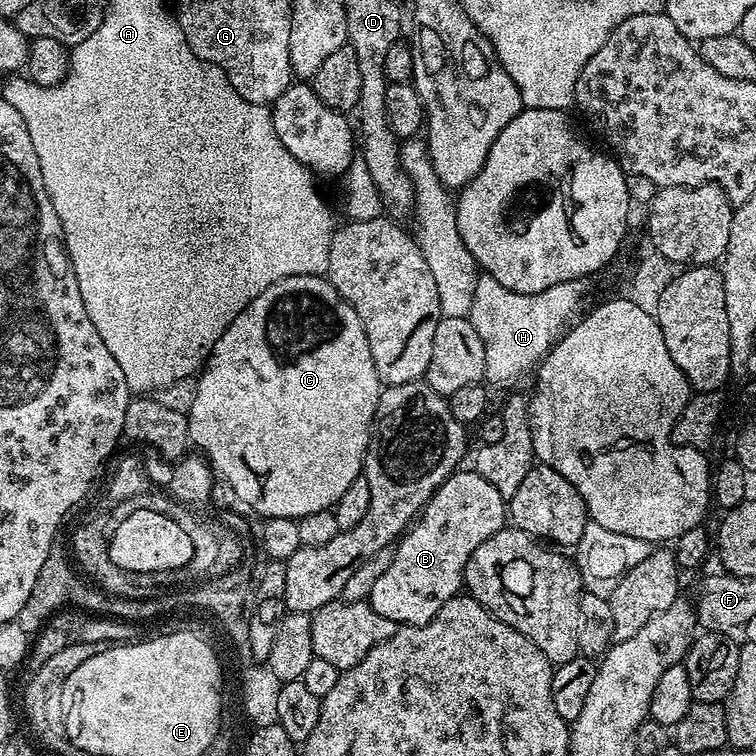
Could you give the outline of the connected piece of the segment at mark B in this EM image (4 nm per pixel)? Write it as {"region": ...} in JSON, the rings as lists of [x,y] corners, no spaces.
{"region":[[[457,470],[445,480],[444,485],[438,489],[428,500],[424,506],[424,511],[416,517],[414,523],[400,536],[398,543],[395,545],[392,553],[392,561],[387,567],[386,572],[374,583],[374,588],[370,597],[372,609],[378,614],[382,614],[382,618],[390,618],[398,626],[407,626],[409,624],[425,624],[434,618],[434,614],[438,614],[438,610],[442,610],[442,606],[446,606],[446,602],[450,602],[450,598],[458,595],[464,588],[464,571],[466,570],[466,562],[470,562],[470,554],[474,554],[474,550],[478,550],[478,546],[482,546],[482,542],[486,542],[486,538],[490,538],[490,534],[494,534],[498,529],[505,527],[506,524],[506,502],[498,494],[498,490],[494,490],[494,486],[490,486],[490,482],[486,482],[486,478],[482,478],[475,470]]]}

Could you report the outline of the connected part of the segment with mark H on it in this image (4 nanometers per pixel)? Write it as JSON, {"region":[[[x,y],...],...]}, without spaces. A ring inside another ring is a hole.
{"region":[[[482,274],[478,286],[474,286],[469,320],[478,331],[478,338],[482,338],[482,350],[486,350],[484,380],[489,385],[506,384],[530,368],[535,369],[569,327],[573,317],[581,311],[584,286],[584,280],[571,280],[550,286],[538,294],[518,294],[506,290],[506,286],[499,284],[494,277]]]}

